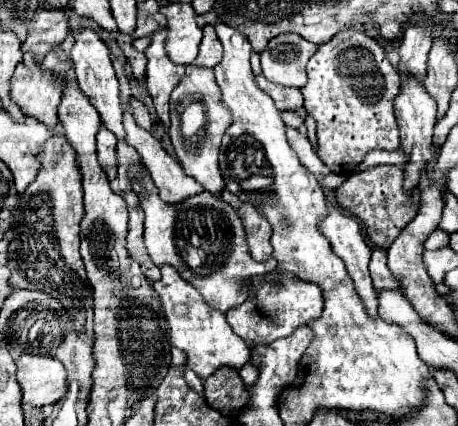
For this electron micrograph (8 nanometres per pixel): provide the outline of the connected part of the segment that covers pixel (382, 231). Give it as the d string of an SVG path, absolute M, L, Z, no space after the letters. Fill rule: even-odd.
M379 165L347 177L347 181L335 189L337 203L361 219L369 239L381 249L389 249L395 237L405 229L407 223L413 221L413 217L421 209L421 191L419 189L405 191L403 181L405 181L403 167Z

